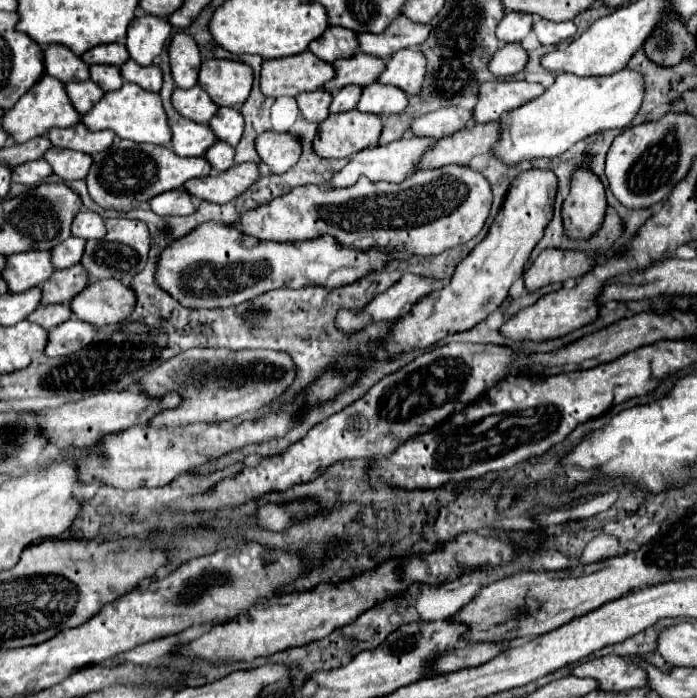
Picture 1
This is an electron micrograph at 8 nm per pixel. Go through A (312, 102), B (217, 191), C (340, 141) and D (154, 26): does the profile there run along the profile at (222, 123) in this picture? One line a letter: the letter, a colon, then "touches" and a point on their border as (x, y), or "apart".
A: apart
B: apart
C: apart
D: apart

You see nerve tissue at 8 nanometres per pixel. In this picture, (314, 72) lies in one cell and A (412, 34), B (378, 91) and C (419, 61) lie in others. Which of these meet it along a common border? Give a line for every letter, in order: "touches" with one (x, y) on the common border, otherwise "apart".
A: apart
B: apart
C: apart

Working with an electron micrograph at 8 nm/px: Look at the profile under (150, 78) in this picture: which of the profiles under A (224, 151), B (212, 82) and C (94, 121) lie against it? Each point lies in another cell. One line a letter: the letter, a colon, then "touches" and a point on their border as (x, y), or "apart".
A: apart
B: apart
C: touches (141, 86)

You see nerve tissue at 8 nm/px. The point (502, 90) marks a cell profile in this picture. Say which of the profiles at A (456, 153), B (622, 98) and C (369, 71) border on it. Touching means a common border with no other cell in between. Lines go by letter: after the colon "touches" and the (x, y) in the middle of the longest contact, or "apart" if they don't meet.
A: touches (489, 121)
B: touches (521, 105)
C: apart

